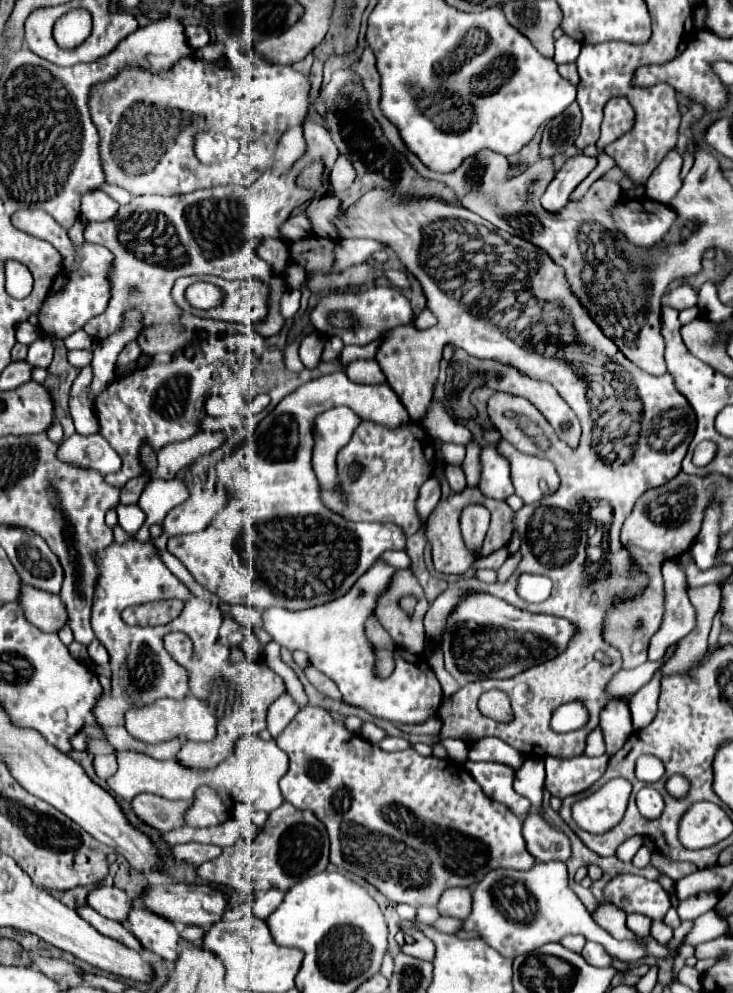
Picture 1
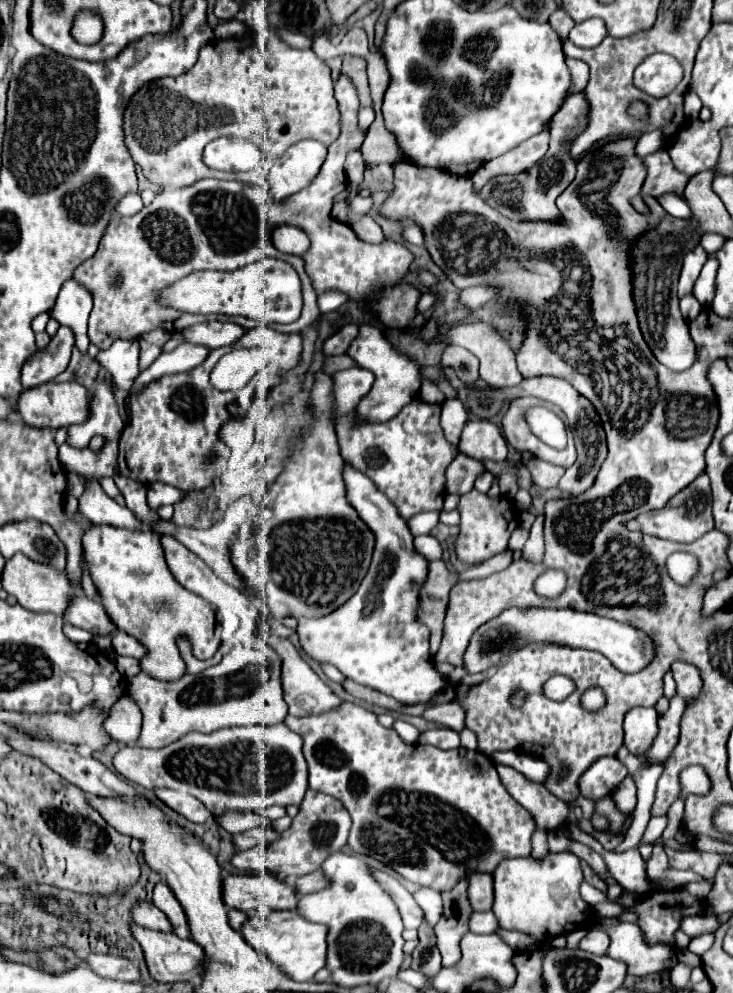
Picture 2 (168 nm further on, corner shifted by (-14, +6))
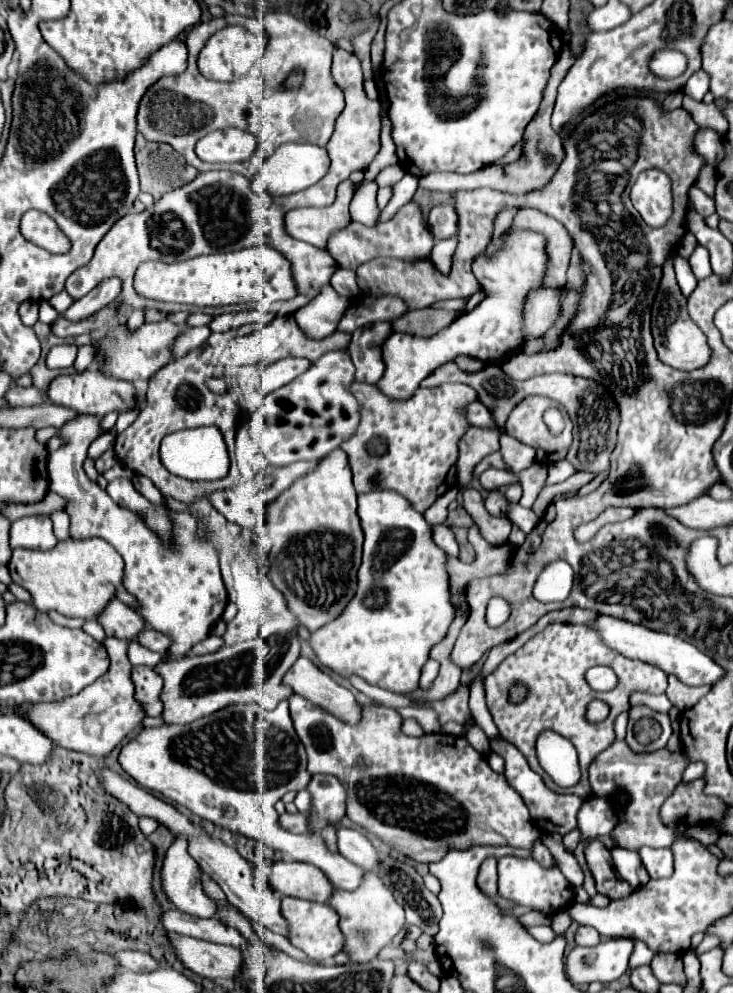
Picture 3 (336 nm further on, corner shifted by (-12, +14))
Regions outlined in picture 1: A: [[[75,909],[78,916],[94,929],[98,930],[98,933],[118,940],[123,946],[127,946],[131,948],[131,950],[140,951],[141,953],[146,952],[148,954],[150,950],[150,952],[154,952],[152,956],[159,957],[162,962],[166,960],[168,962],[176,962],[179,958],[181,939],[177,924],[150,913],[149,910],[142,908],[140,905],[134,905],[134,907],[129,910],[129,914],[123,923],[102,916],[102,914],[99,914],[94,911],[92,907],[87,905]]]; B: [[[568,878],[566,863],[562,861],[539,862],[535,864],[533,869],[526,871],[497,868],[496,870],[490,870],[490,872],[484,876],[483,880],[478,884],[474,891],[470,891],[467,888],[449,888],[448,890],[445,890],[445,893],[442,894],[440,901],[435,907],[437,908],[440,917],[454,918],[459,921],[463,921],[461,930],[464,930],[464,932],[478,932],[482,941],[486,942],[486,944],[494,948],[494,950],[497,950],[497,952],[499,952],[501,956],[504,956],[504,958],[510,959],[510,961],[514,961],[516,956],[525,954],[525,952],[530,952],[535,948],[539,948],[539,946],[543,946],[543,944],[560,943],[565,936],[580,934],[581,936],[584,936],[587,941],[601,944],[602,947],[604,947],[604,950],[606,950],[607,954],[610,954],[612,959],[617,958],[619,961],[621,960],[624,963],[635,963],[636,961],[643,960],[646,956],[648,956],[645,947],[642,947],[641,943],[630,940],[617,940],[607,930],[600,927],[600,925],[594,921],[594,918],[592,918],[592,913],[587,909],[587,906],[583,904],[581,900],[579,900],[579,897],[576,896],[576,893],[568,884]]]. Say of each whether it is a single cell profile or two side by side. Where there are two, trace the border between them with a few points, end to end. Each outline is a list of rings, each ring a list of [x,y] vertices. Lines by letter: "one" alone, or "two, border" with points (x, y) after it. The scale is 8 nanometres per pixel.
A: two, border (123, 923), (135, 937), (145, 951)
B: two, border (471, 891), (471, 910), (463, 921)

